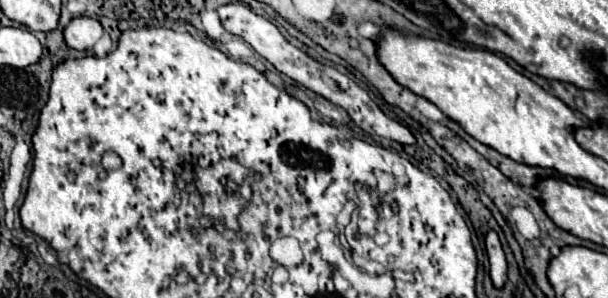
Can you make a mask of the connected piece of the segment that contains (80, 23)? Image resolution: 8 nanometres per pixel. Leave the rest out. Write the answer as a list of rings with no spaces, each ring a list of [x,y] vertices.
[[[73,18],[65,28],[65,40],[75,50],[91,50],[93,44],[103,36],[103,26],[93,18]]]

